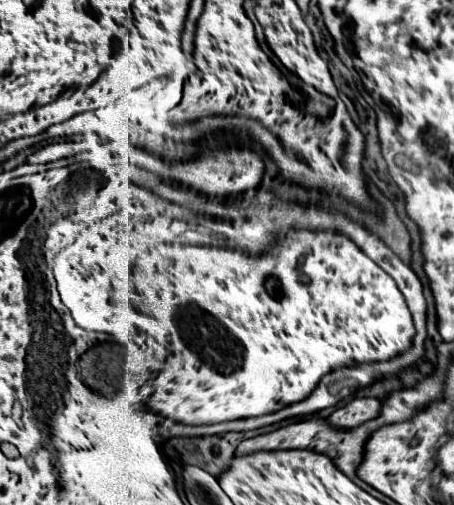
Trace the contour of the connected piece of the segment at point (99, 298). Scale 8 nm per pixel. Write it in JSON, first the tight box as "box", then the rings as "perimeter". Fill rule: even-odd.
{"box":[55,227,415,425],"perimeter":[[[97,227],[97,233],[95,233],[95,229],[89,229],[75,245],[71,245],[63,253],[59,253],[59,257],[55,259],[55,279],[57,279],[57,285],[59,285],[61,301],[69,307],[75,323],[83,329],[97,331],[97,333],[107,333],[107,335],[113,335],[115,339],[121,333],[121,329],[125,329],[127,363],[137,363],[139,379],[143,379],[143,385],[153,387],[153,391],[149,393],[145,405],[153,413],[157,413],[161,417],[167,417],[175,423],[213,425],[213,423],[225,423],[225,421],[233,421],[233,419],[249,419],[249,417],[269,415],[269,413],[275,413],[283,407],[289,407],[293,403],[299,403],[299,401],[307,399],[313,393],[313,389],[319,385],[323,375],[327,375],[335,369],[389,361],[397,355],[407,353],[413,347],[413,339],[415,339],[413,317],[411,317],[411,311],[405,303],[405,297],[397,289],[395,281],[375,261],[371,261],[351,239],[347,239],[341,233],[289,231],[285,235],[285,239],[281,239],[265,257],[255,257],[255,259],[247,257],[243,253],[237,253],[237,251],[225,251],[225,249],[217,249],[217,247],[193,247],[193,245],[167,245],[167,247],[161,247],[161,249],[153,251],[153,255],[149,259],[137,261],[137,267],[135,267],[135,273],[133,273],[137,295],[131,297],[133,307],[131,307],[131,323],[129,325],[127,325],[127,321],[121,321],[121,317],[113,313],[111,299],[113,299],[113,295],[115,297],[125,295],[123,285],[133,285],[129,275],[131,275],[131,267],[133,267],[137,257],[131,253],[125,259],[119,259],[119,263],[111,265],[111,267],[105,267],[105,263],[101,265],[101,259],[105,259],[105,227]],[[301,277],[307,277],[309,281],[303,283]]]}

